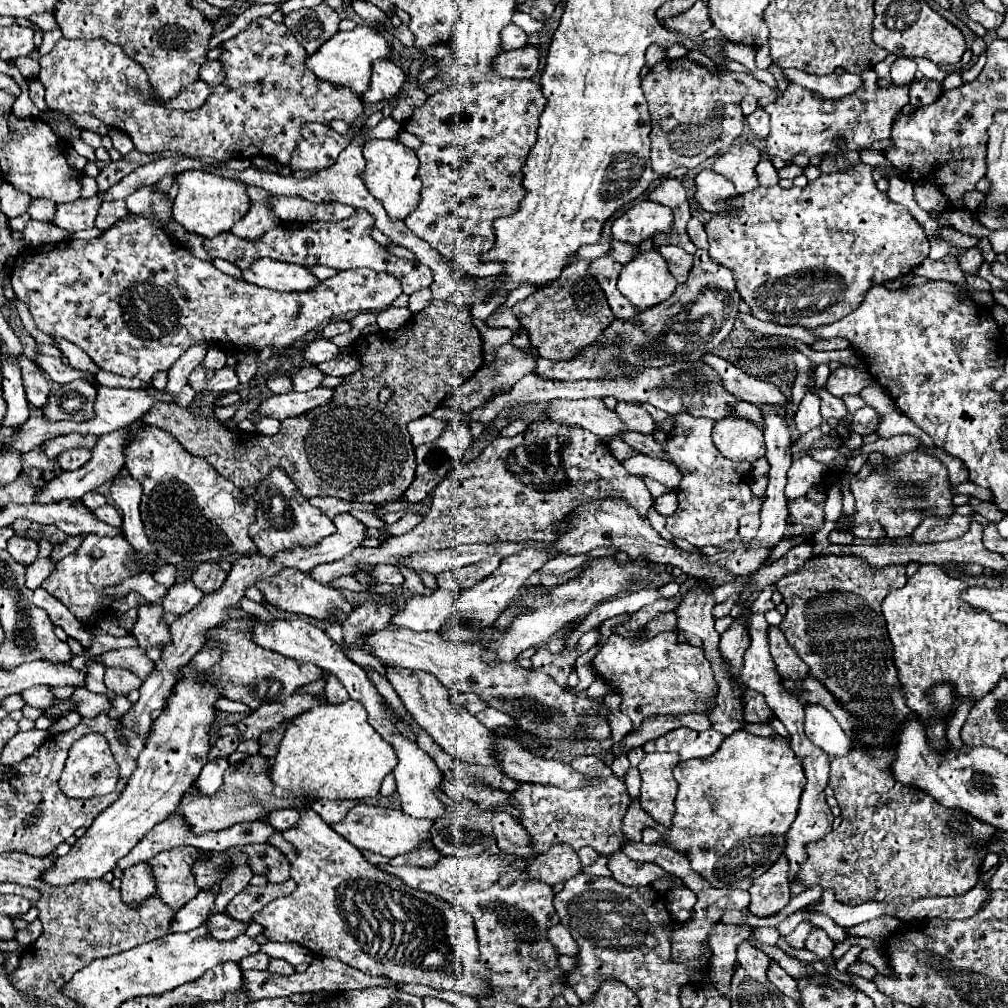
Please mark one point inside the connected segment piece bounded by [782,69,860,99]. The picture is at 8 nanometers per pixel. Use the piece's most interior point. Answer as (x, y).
(832, 86)

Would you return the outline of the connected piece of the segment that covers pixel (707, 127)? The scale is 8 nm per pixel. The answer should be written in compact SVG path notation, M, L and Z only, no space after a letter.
M688 57L656 63L642 77L642 89L652 115L650 159L656 173L670 173L678 167L694 169L718 151L728 149L744 129L742 99L746 95L762 99L772 93L766 83L756 81L750 73L712 73Z

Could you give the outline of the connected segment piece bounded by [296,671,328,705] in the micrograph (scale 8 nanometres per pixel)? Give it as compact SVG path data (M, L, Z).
M324 671L324 673L322 673L322 677L320 677L318 681L308 683L308 685L304 685L304 687L296 689L296 693L312 695L312 697L316 697L316 699L318 699L318 703L320 703L320 705L324 705L324 703L326 703L326 695L324 695L324 683L326 683L326 677L328 677L328 671Z

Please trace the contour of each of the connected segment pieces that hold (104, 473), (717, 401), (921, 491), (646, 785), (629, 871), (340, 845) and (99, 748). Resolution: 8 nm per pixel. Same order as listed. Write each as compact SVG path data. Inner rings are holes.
M120 429L120 431L112 431L104 437L100 437L98 445L92 449L92 457L90 461L76 469L76 471L66 471L60 477L54 477L50 483L44 485L44 489L34 497L34 503L60 503L64 499L80 499L84 493L90 493L94 489L98 489L104 481L108 481L108 475L112 475L112 471L120 471L124 467L122 463L122 447L124 443L128 443L128 429Z
M704 359L696 361L696 363L672 363L660 369L644 369L644 371L634 371L626 377L616 377L616 379L584 379L584 381L550 381L550 379L542 379L538 375L524 375L524 379L516 381L514 387L508 393L496 395L496 399L488 401L486 405L474 409L468 415L462 415L458 411L454 411L452 407L438 407L432 415L436 419L446 421L446 423L458 423L460 419L466 421L478 421L478 423L490 423L500 411L510 409L514 405L520 403L530 403L530 401L552 401L552 399L584 399L584 397L616 397L618 401L638 401L638 403L650 403L656 409L666 411L668 415L678 415L678 413L688 413L692 417L706 417L712 421L720 421L724 417L738 417L738 419L746 419L750 423L754 423L758 429L764 429L764 419L762 419L762 411L758 405L752 405L732 393L728 393L722 385L722 381L718 379L716 371L710 365L702 363Z
M922 449L904 453L896 459L888 459L886 465L880 465L870 477L858 479L850 477L850 491L856 497L854 515L840 515L838 523L844 523L852 529L856 523L878 521L888 539L902 539L912 535L912 531L926 519L926 517L950 517L954 513L952 503L952 485L948 481L948 469L936 455L928 455ZM904 485L904 493L896 489Z
M648 753L638 771L642 775L640 787L640 803L642 809L656 819L660 825L668 827L674 815L674 797L676 797L676 781L672 777L672 769L680 763L672 753Z
M616 851L608 857L608 869L614 879L618 879L620 883L630 885L630 887L646 887L646 885L652 885L652 881L656 881L660 877L670 877L674 881L674 885L682 885L680 879L666 873L658 865L632 861L622 851Z
M312 809L300 811L298 825L292 827L292 831L284 831L282 835L296 849L296 859L290 863L290 875L298 887L292 895L278 897L270 901L262 911L254 913L252 919L262 925L262 935L266 935L268 941L298 943L310 949L316 957L332 957L368 975L390 977L396 983L418 983L434 989L458 991L476 999L492 995L492 985L486 977L488 967L478 965L478 937L468 913L434 895L412 889L398 877L370 865L352 843L332 831L332 827L328 827Z
M90 733L80 737L68 751L68 759L64 763L64 771L60 775L60 791L64 791L70 799L92 799L98 795L112 793L118 783L118 765L110 753L108 741L100 733Z

